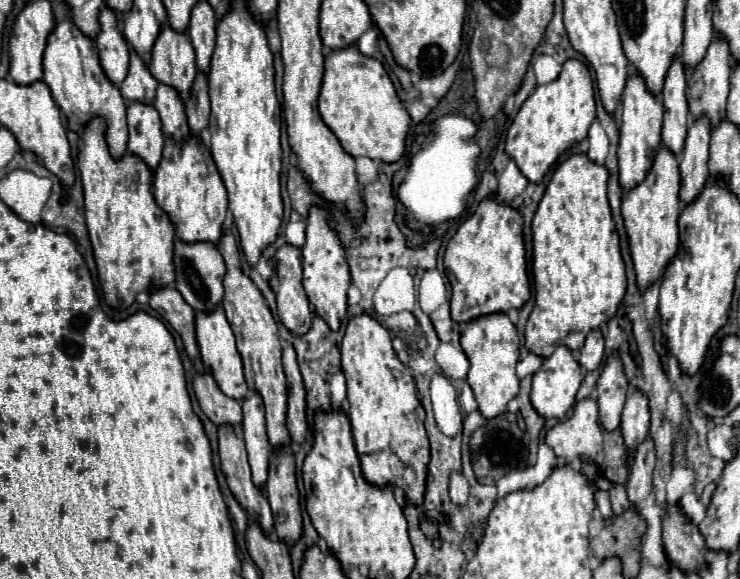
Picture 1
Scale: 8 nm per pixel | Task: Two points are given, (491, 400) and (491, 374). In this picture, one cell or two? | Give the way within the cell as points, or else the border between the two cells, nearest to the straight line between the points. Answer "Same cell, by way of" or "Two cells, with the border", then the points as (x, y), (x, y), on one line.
Same cell, by way of (488, 394)

